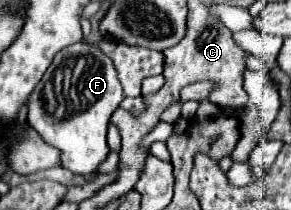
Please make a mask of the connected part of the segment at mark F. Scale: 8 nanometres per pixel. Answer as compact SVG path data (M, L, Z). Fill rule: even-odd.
M78 41L74 45L64 47L52 61L52 65L48 67L48 71L44 73L44 77L40 79L40 83L36 85L34 93L32 93L32 101L28 105L28 123L32 129L38 131L38 135L58 147L62 151L62 167L70 169L72 173L94 173L108 157L110 149L106 143L106 131L108 131L108 121L112 111L120 105L120 101L124 99L122 93L122 85L118 79L118 71L112 63L112 59L100 49L98 43L86 43L86 41ZM58 69L62 69L62 77L70 79L70 89L66 89L62 85L62 81L56 85L56 73Z

